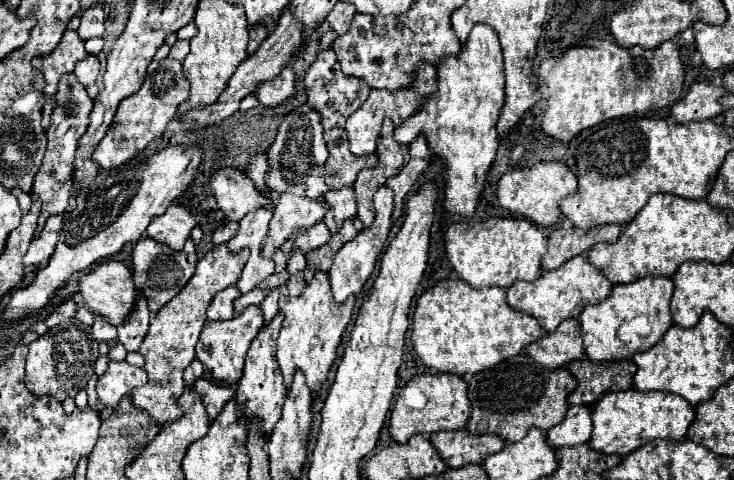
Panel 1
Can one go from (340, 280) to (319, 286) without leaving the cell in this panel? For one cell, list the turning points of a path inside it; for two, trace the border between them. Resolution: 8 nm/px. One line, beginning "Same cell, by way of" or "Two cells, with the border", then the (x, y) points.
Two cells, with the border (328, 273), (334, 299), (339, 304), (345, 303), (345, 300), (348, 300), (348, 297), (350, 295), (356, 295)

